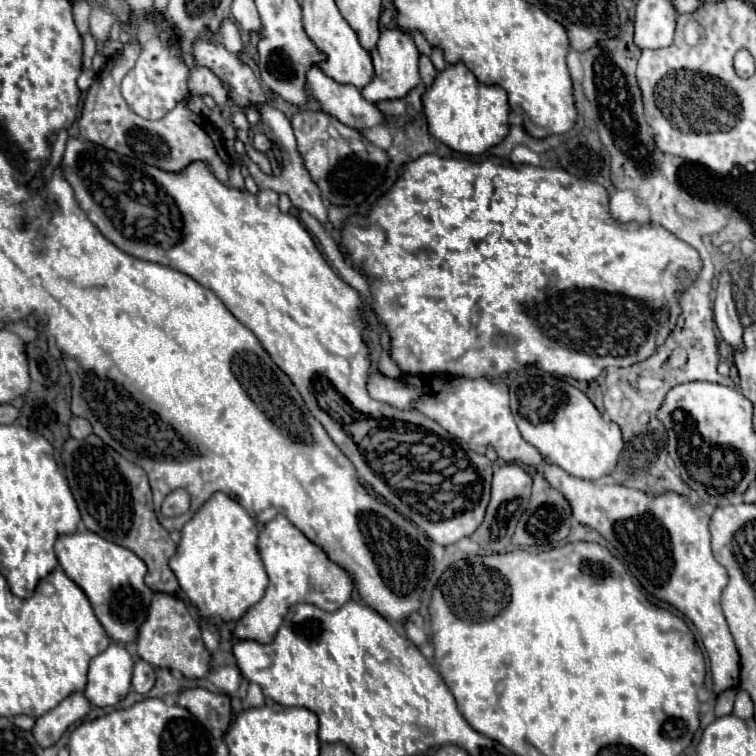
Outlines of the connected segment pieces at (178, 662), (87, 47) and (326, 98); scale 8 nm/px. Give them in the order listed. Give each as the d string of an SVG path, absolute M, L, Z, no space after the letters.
M155 592L149 604L149 614L137 632L137 654L159 668L181 672L185 678L203 678L209 674L209 652L203 646L197 618L177 596Z
M85 34L83 36L83 68L91 68L91 60L97 52L97 44L93 40L91 34Z
M319 68L307 74L311 94L319 100L321 108L351 128L373 128L385 124L385 114L369 100L365 100L357 86L337 84Z

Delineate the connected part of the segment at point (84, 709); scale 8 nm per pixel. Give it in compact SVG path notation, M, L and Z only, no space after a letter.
M75 692L67 696L59 706L55 706L53 710L37 718L33 728L35 740L43 748L53 746L71 724L75 724L89 712L89 708L91 708L91 702L85 698L83 692Z

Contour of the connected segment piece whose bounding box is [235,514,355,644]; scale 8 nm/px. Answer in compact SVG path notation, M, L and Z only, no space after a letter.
M283 514L275 516L271 522L263 526L263 530L259 532L257 550L269 576L269 588L263 600L257 602L235 624L237 640L253 640L259 644L269 644L273 642L279 626L283 624L287 610L293 604L305 602L321 610L335 612L351 598L351 592L355 588L351 574L339 564L335 564L333 560L329 560L329 556L317 544L313 544L301 530L297 530Z

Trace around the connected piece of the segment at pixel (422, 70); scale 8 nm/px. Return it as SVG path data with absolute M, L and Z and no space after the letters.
M421 54L421 58L419 58L419 74L421 74L421 78L423 78L423 84L425 84L425 86L431 86L431 84L433 84L433 80L435 80L435 76L437 76L435 66L431 64L429 56L425 56L425 54Z

